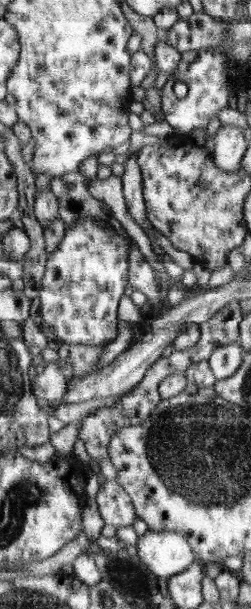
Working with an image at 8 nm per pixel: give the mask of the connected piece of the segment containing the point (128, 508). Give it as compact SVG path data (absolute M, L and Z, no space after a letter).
M105 479L96 497L104 523L118 527L134 525L138 517L131 495L116 480Z

